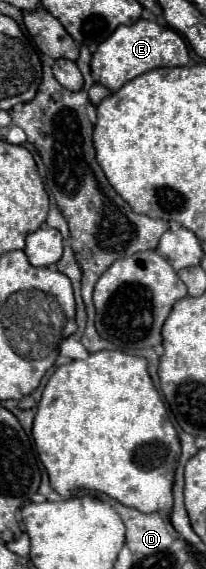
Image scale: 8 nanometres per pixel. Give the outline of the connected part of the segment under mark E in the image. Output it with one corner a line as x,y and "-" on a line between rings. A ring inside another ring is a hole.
140,19
134,25
120,25
94,53
92,57
92,71
100,77
102,83
110,91
118,91
124,83
132,81
134,77
148,73
156,67
180,67
188,65
190,53
186,41
180,37
178,31
172,27
158,25
154,21

